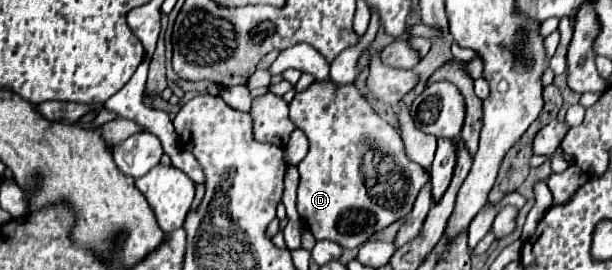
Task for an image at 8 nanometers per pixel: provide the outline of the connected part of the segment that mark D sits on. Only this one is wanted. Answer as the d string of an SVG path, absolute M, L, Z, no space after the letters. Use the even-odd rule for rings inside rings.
M329 78L323 82L313 82L307 90L295 94L289 110L293 124L309 138L309 154L297 166L297 210L315 240L333 240L343 248L357 248L365 244L375 232L387 228L411 212L413 202L429 174L407 158L399 132L377 116L355 84L337 86Z

